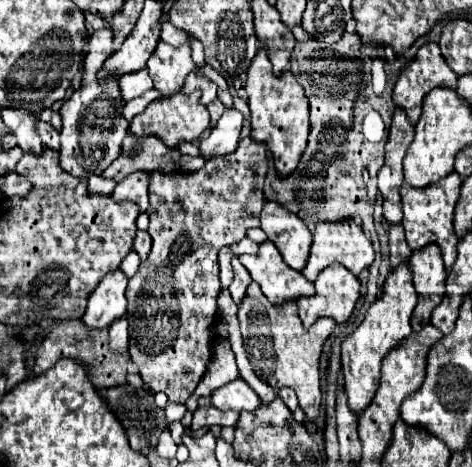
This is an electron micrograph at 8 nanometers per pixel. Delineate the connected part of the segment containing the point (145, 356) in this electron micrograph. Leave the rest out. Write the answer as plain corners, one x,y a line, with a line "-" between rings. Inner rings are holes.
250,136
242,138
238,148
228,154
228,156
220,156
220,162
214,162
208,160
204,164
202,170
198,172
192,172
192,174
180,174
180,172
174,172
174,174
160,174
160,172
152,172
150,176
150,208
146,210
148,216
150,216
150,228
148,228
148,234
152,236
152,250
148,254
148,258
144,262
140,262
140,268
138,272
128,280
128,322
130,322
130,356
132,356
132,362
138,366
140,370
140,376
142,380
146,382
146,386
152,390
152,392
164,392
168,396
168,400
172,402
186,402
190,398
190,394
194,392
194,388
198,386
202,374
206,372
206,366
210,362
210,356
212,356
212,322
216,320
216,296
220,292
220,278
218,278
218,250
222,246
228,246
228,244
234,244
238,240
242,240
246,236
246,230
248,228
254,228
258,226
258,216
260,216
260,210
264,206
264,192
262,192
262,186
264,186
264,178
266,178
266,170
268,170
268,150
264,144
252,140

